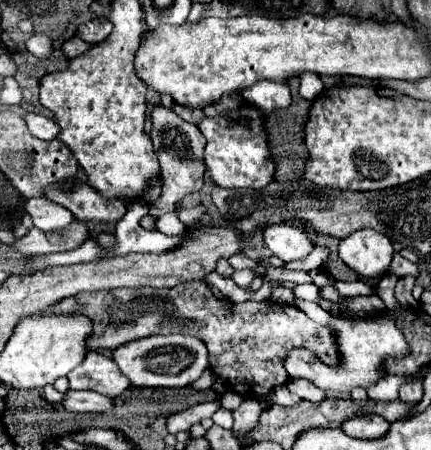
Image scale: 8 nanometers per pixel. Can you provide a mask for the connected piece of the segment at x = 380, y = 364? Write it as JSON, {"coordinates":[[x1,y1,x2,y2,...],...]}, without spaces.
{"coordinates":[[388,273,378,283,378,297,386,305,386,315,382,317,382,321,336,317,336,315,330,315,328,311,324,311,322,307,318,307,316,303,296,299,294,305,298,309,302,309,314,323,328,325,334,331,344,331,344,341,342,339,336,341,336,347,338,347,338,353,340,353,340,361,336,365,326,365,326,363,318,361,312,351,308,351,304,347,294,347,284,359,284,369,288,371,288,375,292,379,296,379,296,377,306,379,306,381,314,383,316,387,320,387,324,393,350,393,356,387,370,389,372,385,376,385,386,375,388,359,400,359,400,357,410,355,410,345,406,343,406,337,402,335,402,329,394,321,404,311,402,305,394,297,396,281,398,281,398,277,394,273]]}

